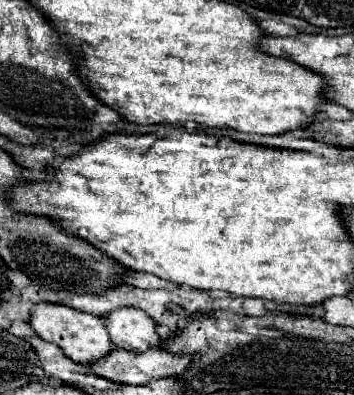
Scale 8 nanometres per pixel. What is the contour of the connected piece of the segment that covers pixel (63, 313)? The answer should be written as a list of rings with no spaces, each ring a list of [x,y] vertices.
[[[53,303],[35,305],[31,311],[29,325],[41,335],[41,339],[59,345],[63,349],[63,353],[67,353],[67,357],[71,357],[75,363],[87,365],[91,361],[99,361],[99,359],[107,357],[107,353],[111,353],[111,349],[115,349],[107,329],[105,329],[103,319],[77,311],[67,305],[53,305]]]

